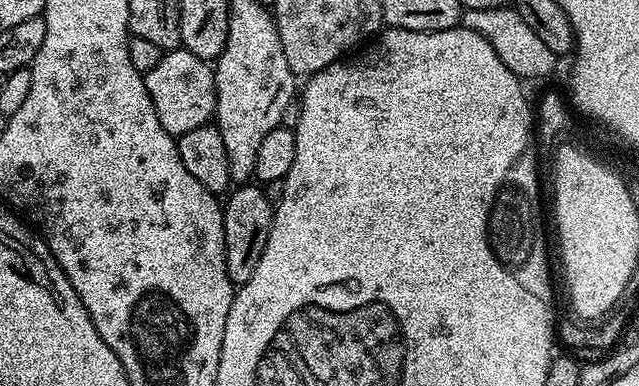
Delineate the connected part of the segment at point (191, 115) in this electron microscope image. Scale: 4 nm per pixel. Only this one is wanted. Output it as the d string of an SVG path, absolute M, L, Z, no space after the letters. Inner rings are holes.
M182 47L164 52L163 58L146 73L149 99L157 111L157 119L165 131L173 135L193 131L193 127L208 124L215 115L215 71L208 62L202 61Z

